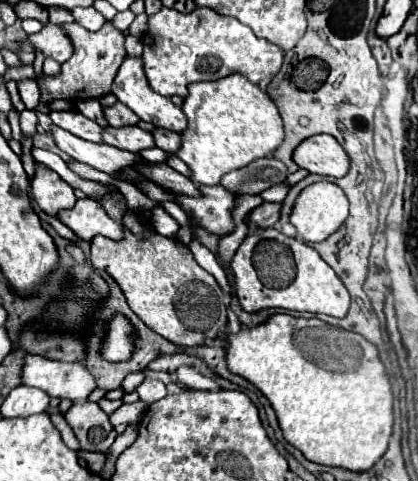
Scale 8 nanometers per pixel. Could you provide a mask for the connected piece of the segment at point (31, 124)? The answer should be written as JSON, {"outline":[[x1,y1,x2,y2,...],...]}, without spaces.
{"outline":[[25,109,20,113,20,127,22,136,33,137,36,133,38,118,33,110]]}

